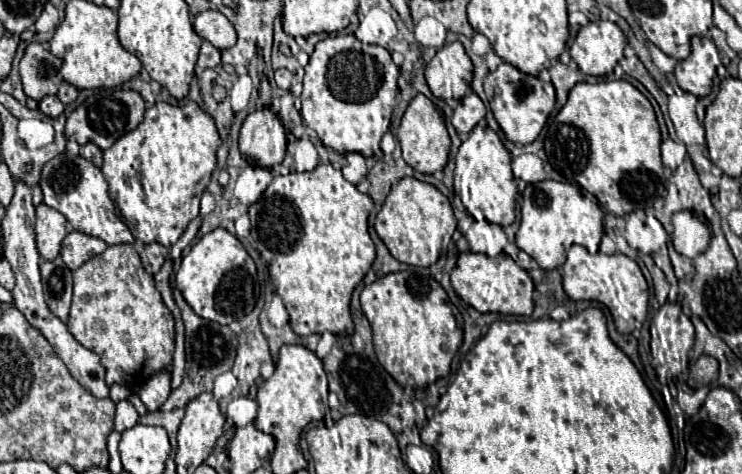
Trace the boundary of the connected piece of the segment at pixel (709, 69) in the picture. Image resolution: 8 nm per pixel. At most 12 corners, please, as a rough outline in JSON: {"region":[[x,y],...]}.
{"region":[[693,37],[691,55],[675,65],[683,91],[711,93],[719,51],[709,37]]}

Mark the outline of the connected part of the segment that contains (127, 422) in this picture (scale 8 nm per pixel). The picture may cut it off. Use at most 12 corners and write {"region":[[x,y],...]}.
{"region":[[129,401],[117,403],[115,431],[129,429],[139,415]]}

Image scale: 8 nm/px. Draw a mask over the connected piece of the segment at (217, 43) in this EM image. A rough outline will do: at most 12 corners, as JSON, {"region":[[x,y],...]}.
{"region":[[217,9],[195,15],[193,29],[219,51],[237,41]]}

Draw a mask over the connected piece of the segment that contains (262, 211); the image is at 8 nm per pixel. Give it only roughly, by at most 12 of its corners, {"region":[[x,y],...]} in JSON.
{"region":[[331,163],[277,175],[251,243],[297,335],[353,333],[371,197]]}

